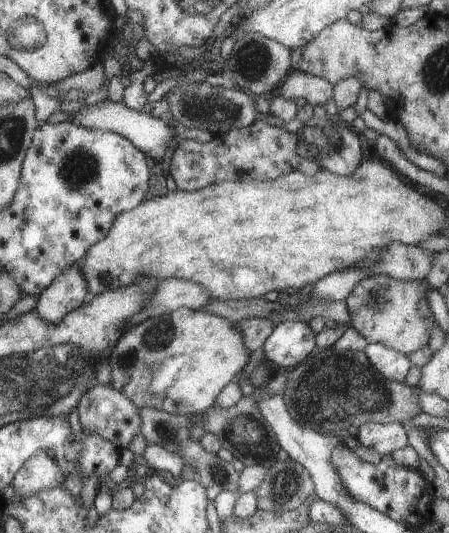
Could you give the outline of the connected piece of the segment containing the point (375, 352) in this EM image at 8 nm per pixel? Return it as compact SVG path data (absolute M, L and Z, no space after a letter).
M367 343L362 351L369 358L372 368L380 372L384 378L404 383L404 376L411 366L407 355L380 343Z

